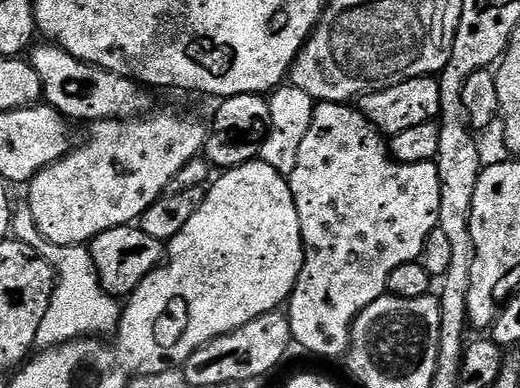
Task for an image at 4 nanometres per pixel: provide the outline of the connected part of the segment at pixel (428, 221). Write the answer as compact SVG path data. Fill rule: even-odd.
M320 102L314 107L312 124L308 124L308 133L296 156L296 168L288 175L288 181L300 216L302 245L306 248L306 259L288 303L292 336L310 354L319 354L322 358L338 358L341 354L343 357L352 345L358 315L387 293L388 276L400 264L421 259L428 236L438 229L438 168L434 162L397 162L382 131L363 116L361 109L344 102Z

